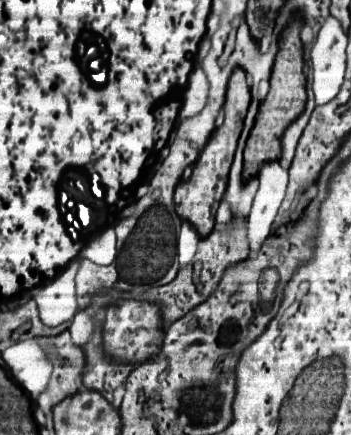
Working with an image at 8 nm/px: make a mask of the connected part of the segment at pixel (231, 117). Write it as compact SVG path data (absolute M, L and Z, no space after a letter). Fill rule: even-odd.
M236 67L230 75L230 81L228 81L226 103L224 103L224 123L210 135L208 143L200 151L198 161L192 165L192 175L188 179L180 179L180 183L176 187L176 195L174 195L176 213L182 219L190 221L202 237L208 235L214 227L216 209L218 209L218 203L226 191L228 171L230 171L230 165L234 159L236 143L238 143L238 137L242 131L242 123L244 123L248 105L250 105L250 87L246 83L246 75L244 75L242 67Z

